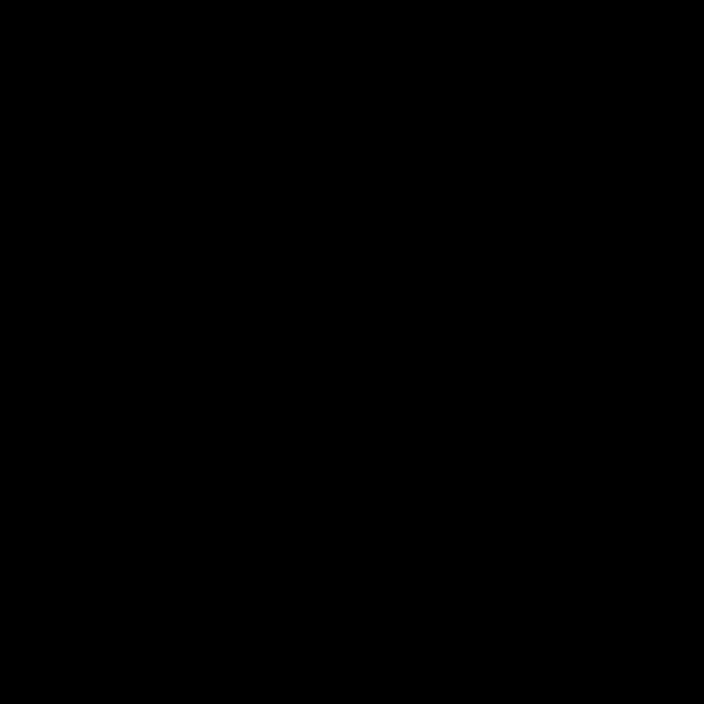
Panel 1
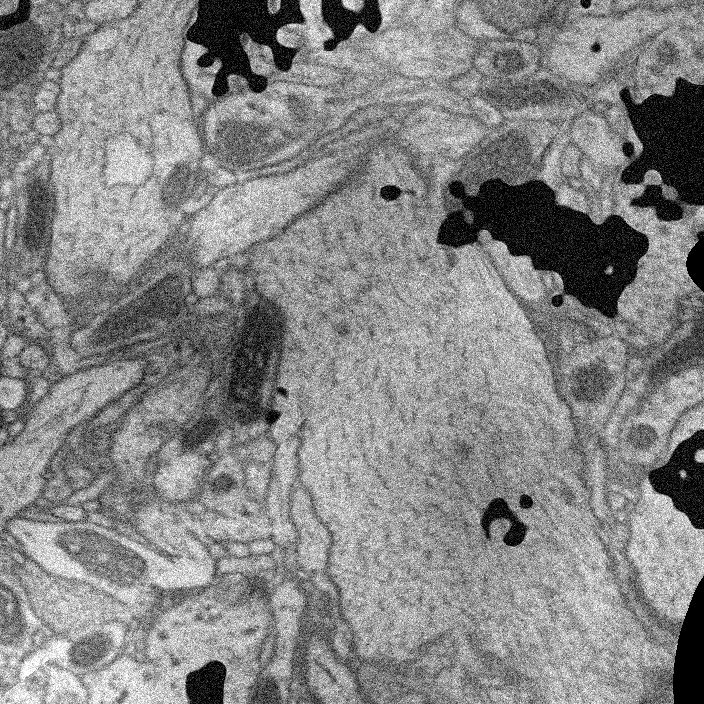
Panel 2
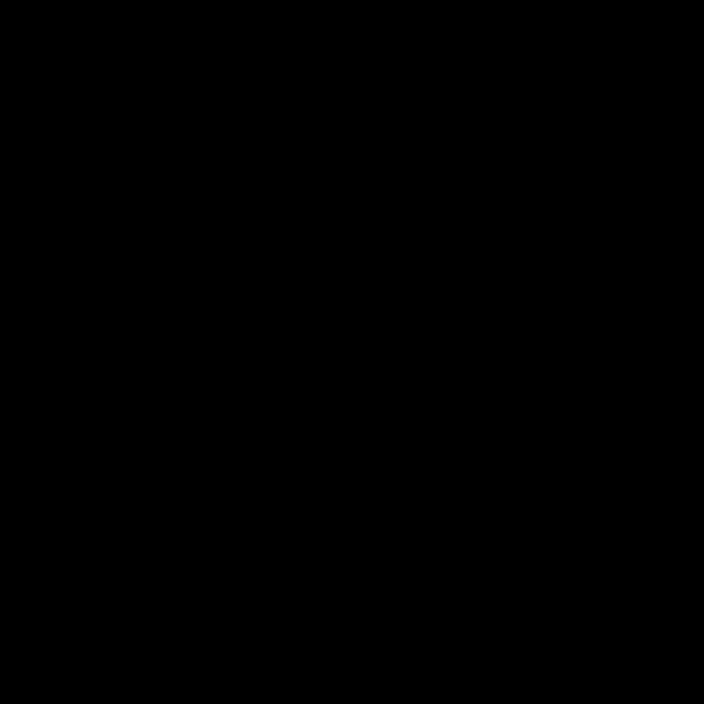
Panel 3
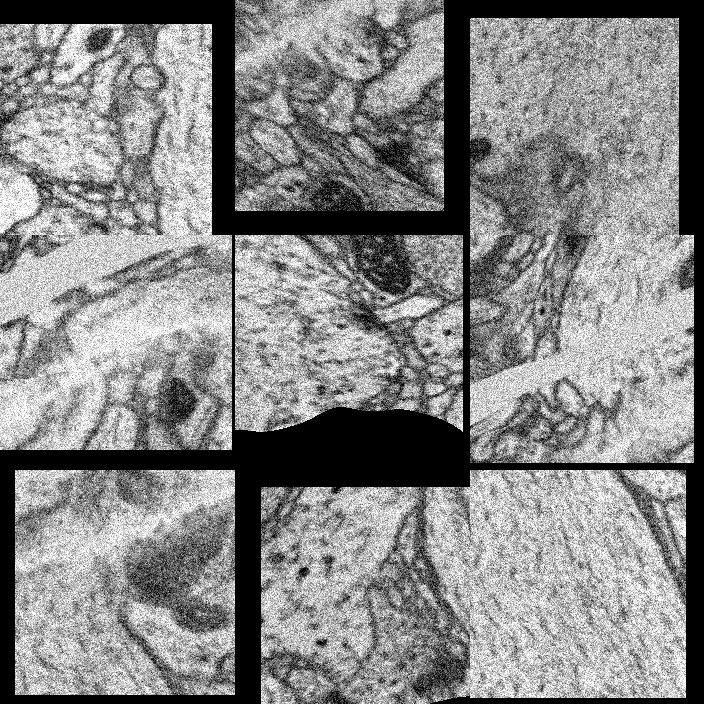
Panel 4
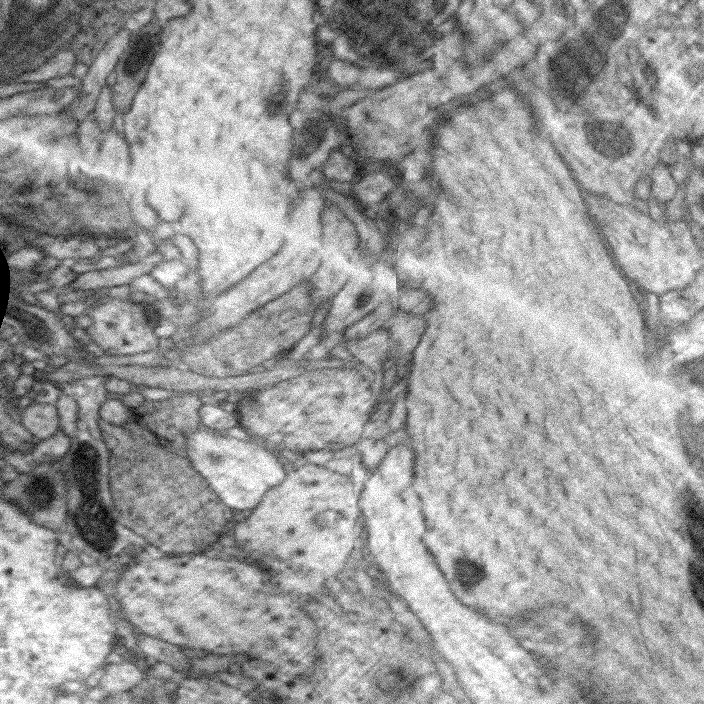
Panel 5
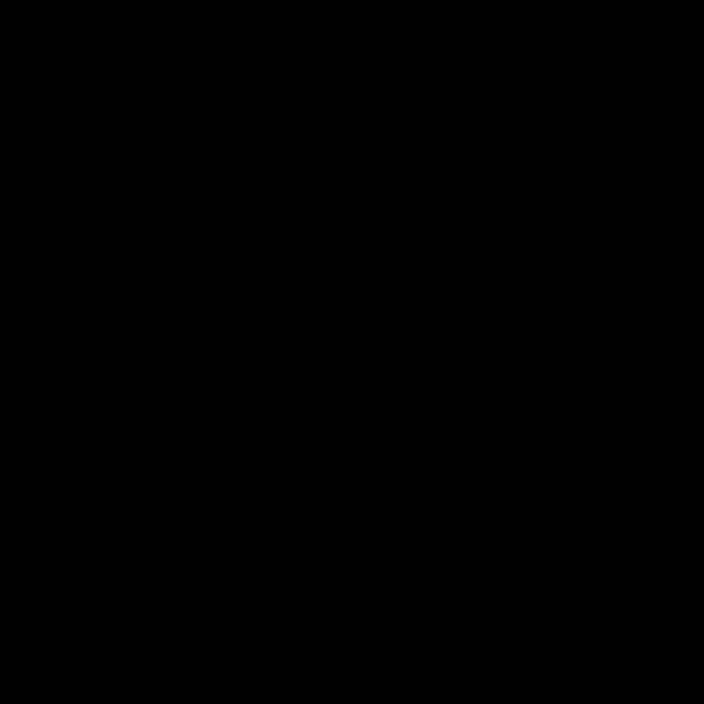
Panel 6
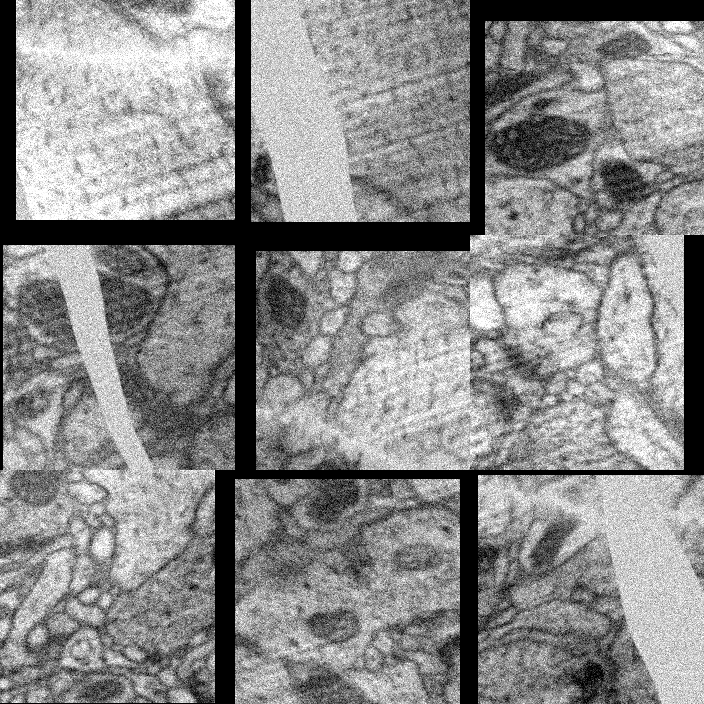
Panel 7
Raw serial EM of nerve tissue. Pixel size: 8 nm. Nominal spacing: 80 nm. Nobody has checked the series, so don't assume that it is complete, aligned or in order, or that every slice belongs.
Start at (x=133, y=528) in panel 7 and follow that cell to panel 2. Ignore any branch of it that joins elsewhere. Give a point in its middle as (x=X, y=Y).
(x=131, y=149)

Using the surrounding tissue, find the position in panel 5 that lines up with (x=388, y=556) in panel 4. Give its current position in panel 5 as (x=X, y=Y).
(x=335, y=587)

